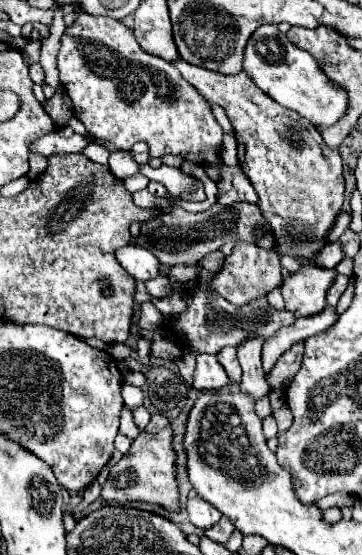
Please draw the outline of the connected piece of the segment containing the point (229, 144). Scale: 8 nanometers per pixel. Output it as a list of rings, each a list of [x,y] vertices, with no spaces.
[[[224,134],[221,158],[230,166],[239,164],[237,157],[237,141],[233,134]]]

